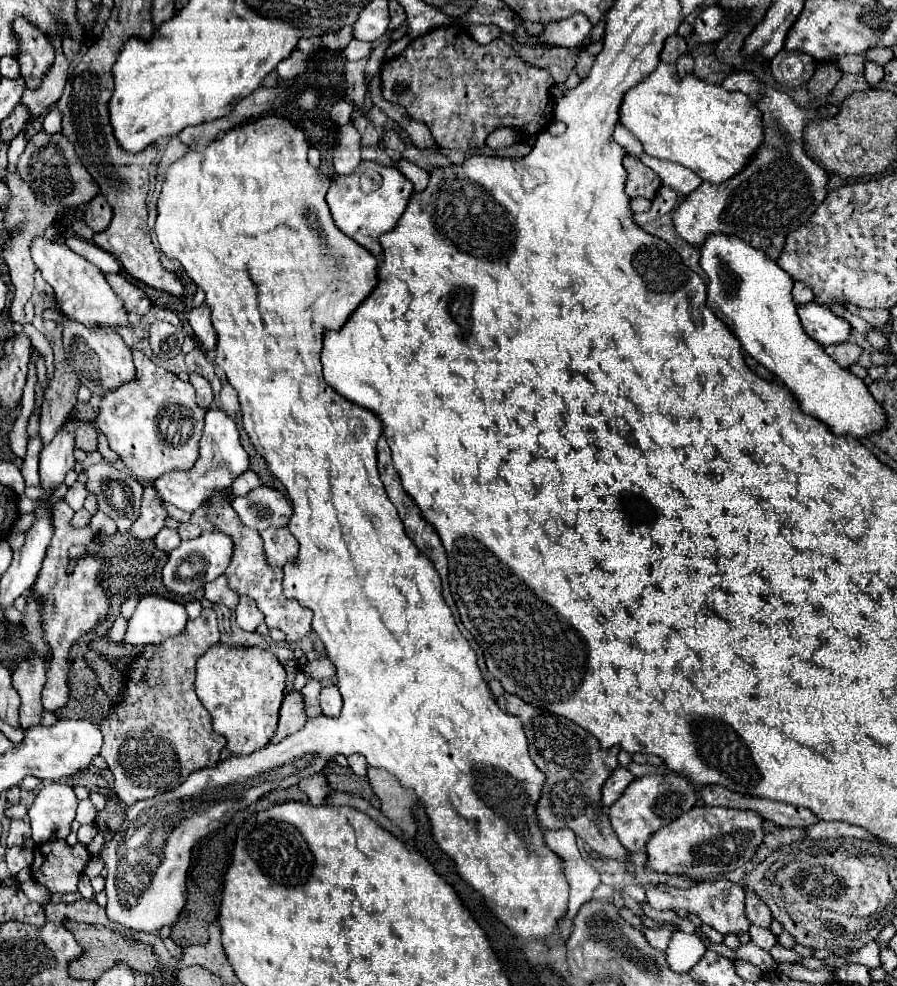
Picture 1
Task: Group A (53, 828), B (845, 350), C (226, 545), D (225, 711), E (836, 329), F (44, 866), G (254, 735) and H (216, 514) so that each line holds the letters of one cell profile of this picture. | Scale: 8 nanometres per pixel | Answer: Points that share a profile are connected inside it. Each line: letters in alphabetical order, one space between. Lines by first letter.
A
B
C
D G
E
F
H

